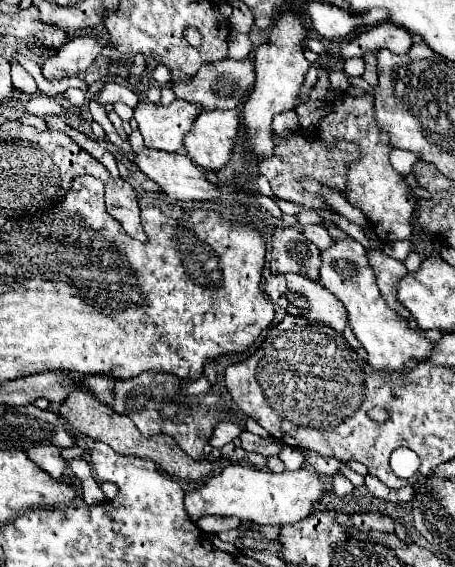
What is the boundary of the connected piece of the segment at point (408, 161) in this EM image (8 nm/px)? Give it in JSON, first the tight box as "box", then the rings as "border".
{"box":[390,149,418,175],"border":[[[392,149],[390,161],[392,161],[392,167],[394,167],[400,175],[410,175],[414,163],[418,161],[418,157],[416,157],[412,151],[406,151],[406,149]]]}

